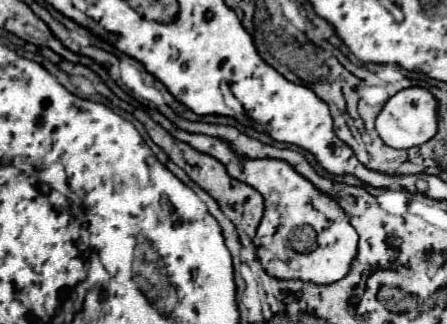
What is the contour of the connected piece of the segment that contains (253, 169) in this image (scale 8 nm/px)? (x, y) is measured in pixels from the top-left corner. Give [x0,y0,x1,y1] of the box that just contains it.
[169,125,359,285]

